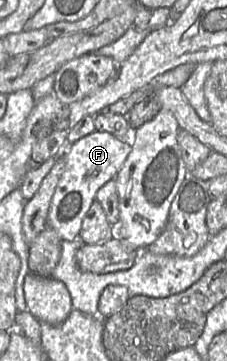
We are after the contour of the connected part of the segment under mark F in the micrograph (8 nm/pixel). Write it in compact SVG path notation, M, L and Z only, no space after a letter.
M97 130L74 143L68 144L64 153L65 169L56 186L47 217L47 225L53 228L62 240L78 240L82 221L92 203L96 200L97 191L108 181L115 179L131 149L131 137L128 139L118 139L111 133Z

